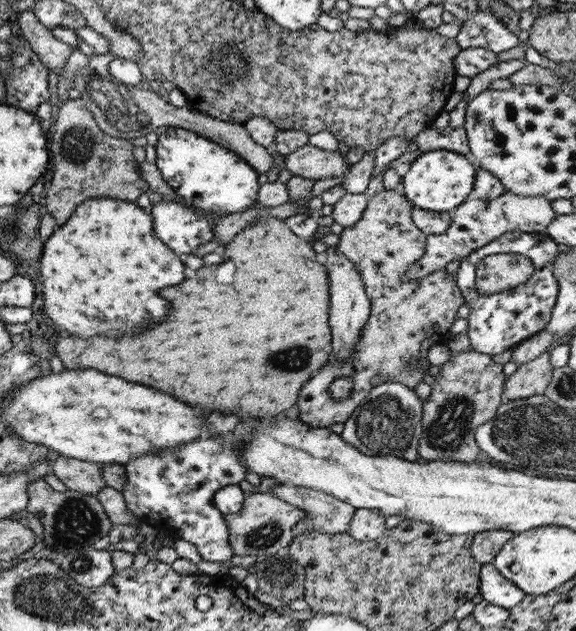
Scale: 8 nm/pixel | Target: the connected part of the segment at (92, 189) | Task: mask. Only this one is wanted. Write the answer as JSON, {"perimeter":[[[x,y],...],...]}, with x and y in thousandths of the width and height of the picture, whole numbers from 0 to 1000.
{"perimeter":[[[141,155],[111,158],[92,192],[92,214],[85,223],[92,271],[76,314],[80,338],[89,339],[99,357],[106,357],[134,325],[155,314],[231,320],[245,306],[255,306],[255,290],[243,279],[240,258],[227,252],[229,233],[224,222],[179,212]]]}

